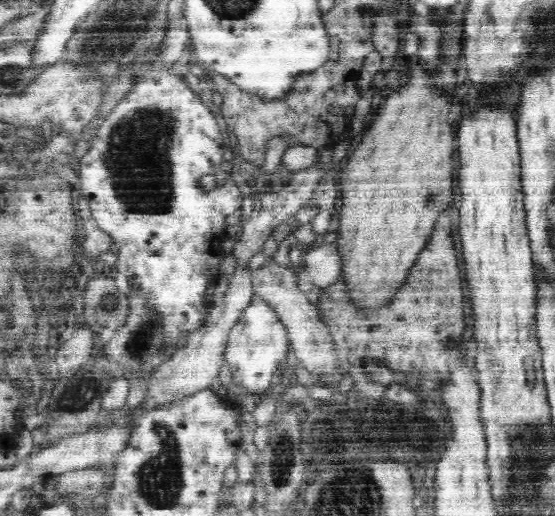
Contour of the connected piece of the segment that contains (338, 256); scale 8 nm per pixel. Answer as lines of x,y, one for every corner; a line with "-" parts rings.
338,242
319,243
303,257
302,273
319,288
327,288
343,275
343,258

